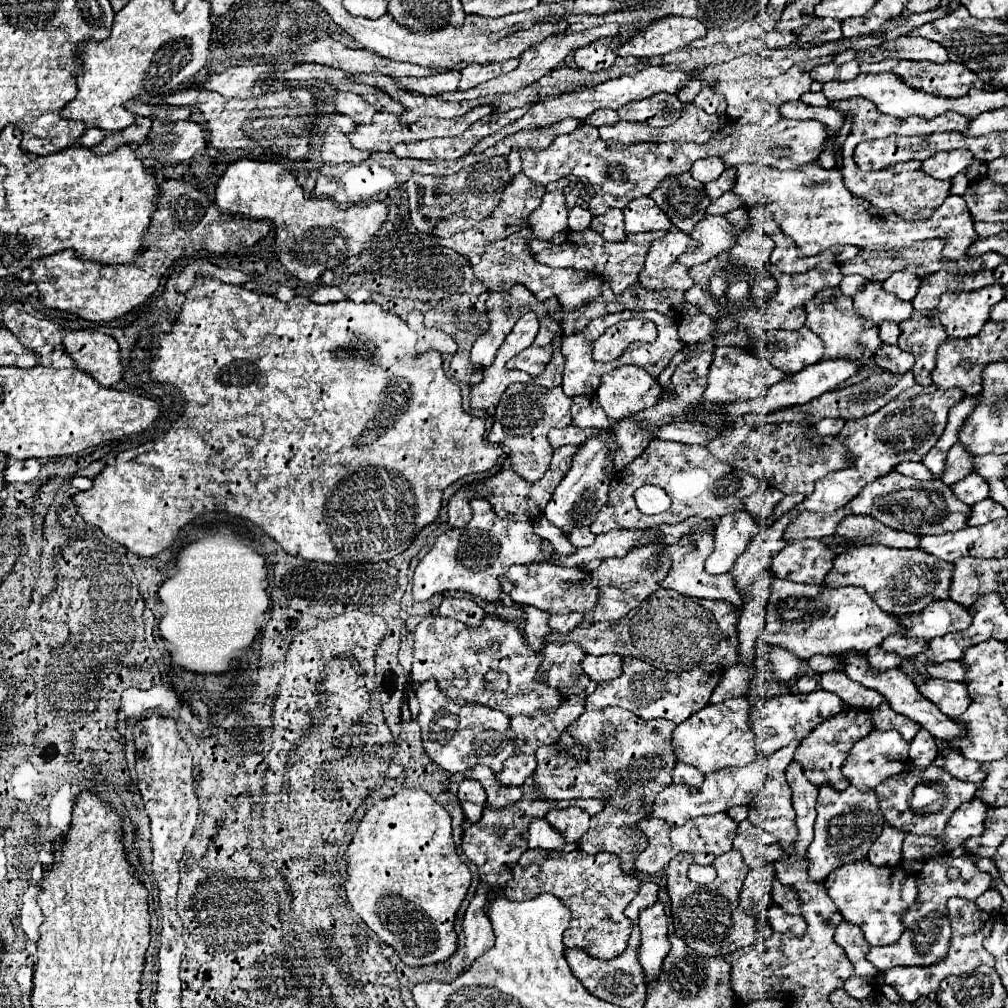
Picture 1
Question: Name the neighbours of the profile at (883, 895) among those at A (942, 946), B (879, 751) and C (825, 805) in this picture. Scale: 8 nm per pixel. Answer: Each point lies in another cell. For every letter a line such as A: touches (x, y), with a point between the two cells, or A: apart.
A: touches (901, 917)
B: apart
C: touches (844, 865)

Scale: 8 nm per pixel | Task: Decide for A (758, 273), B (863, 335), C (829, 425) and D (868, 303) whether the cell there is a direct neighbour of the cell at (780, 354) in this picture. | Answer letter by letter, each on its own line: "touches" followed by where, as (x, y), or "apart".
A: touches (775, 328)
B: touches (818, 337)
C: apart
D: apart

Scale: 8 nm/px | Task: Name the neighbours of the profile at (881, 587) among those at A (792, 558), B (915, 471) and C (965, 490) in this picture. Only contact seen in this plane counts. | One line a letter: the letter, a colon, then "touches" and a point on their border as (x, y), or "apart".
A: touches (830, 570)
B: apart
C: apart

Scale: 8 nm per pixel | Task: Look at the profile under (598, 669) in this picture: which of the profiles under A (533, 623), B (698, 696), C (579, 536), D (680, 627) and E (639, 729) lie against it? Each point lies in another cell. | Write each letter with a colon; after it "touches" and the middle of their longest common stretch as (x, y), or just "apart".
A: apart
B: touches (615, 677)
C: apart
D: touches (604, 654)
E: apart

